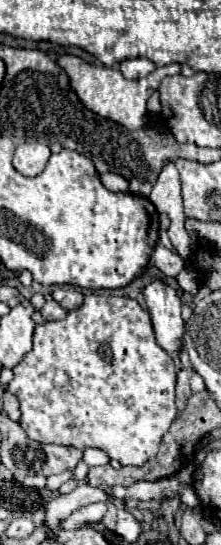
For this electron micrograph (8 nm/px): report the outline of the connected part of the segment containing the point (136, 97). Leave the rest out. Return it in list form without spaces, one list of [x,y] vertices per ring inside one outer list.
[[[61,56],[57,64],[67,72],[69,86],[77,94],[77,98],[83,102],[83,106],[107,120],[113,120],[127,130],[139,130],[147,122],[147,108],[145,102],[158,90],[161,81],[168,76],[180,74],[181,65],[172,63],[164,67],[157,67],[151,74],[140,80],[127,80],[119,70],[107,68],[107,66],[93,66],[77,56]]]

